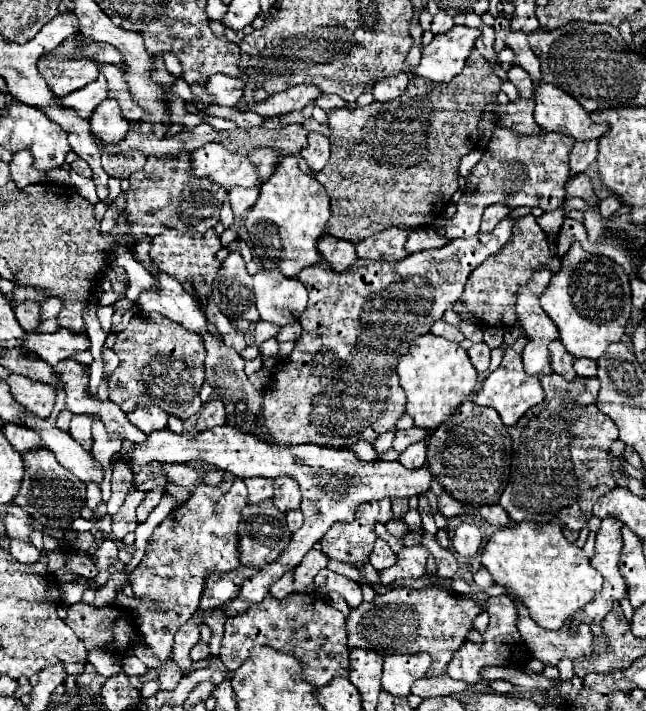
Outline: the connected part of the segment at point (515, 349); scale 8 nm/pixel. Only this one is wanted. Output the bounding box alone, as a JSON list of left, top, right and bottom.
[473,334,545,426]

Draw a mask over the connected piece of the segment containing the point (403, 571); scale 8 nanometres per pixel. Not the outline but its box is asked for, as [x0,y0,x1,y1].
[377,545,429,586]

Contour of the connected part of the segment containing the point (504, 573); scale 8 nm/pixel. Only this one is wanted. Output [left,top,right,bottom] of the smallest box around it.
[483,522,603,630]

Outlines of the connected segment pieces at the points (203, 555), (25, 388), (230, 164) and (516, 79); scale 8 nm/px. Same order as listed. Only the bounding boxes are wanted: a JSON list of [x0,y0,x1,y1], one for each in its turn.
[[129,478,247,662],[5,374,55,418],[191,144,279,190],[507,66,531,98]]

